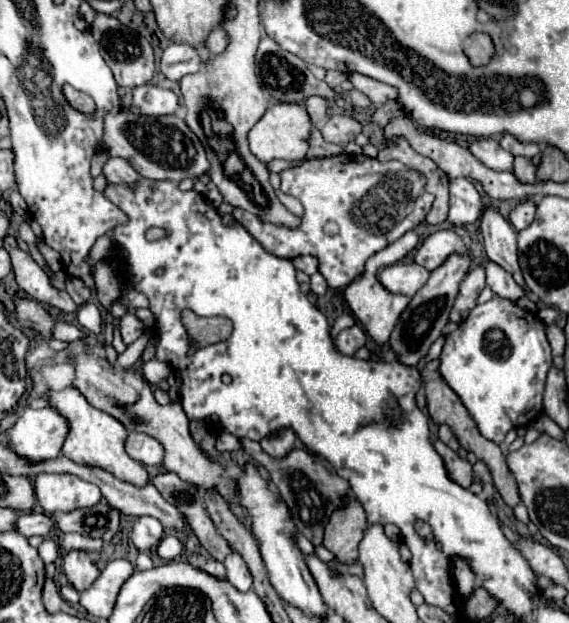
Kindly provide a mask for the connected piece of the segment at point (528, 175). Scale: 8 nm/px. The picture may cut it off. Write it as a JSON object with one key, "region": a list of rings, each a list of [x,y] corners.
{"region":[[[516,157],[514,159],[514,175],[522,179],[524,183],[536,181],[536,165],[528,157]]]}

